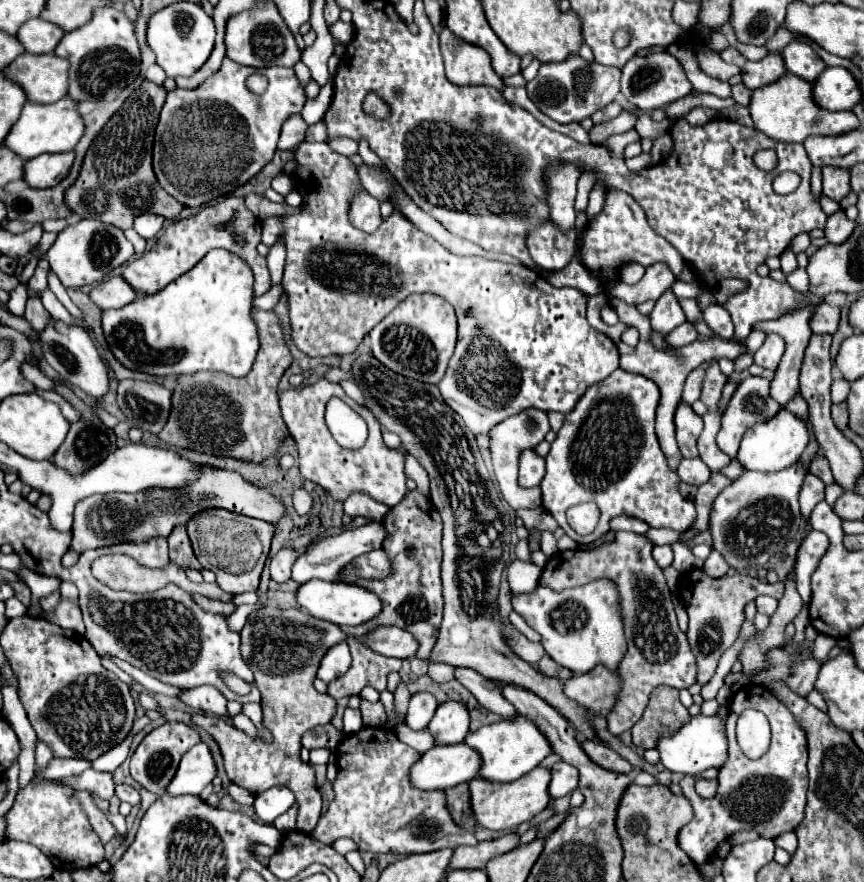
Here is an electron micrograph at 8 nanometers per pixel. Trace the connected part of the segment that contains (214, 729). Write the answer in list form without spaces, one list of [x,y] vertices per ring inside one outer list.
[[[265,606],[251,614],[241,630],[241,654],[255,674],[255,682],[261,692],[263,724],[271,730],[273,742],[265,744],[261,738],[253,740],[225,722],[225,718],[205,716],[201,712],[193,714],[193,722],[217,740],[227,776],[233,784],[253,794],[261,794],[273,786],[287,786],[295,794],[299,802],[297,830],[305,834],[309,834],[319,820],[321,794],[315,786],[313,766],[299,760],[301,736],[311,728],[329,723],[336,714],[336,700],[315,690],[313,678],[321,656],[325,656],[323,652],[341,640],[345,640],[345,634],[337,624],[313,618],[295,608],[281,610],[277,606]]]

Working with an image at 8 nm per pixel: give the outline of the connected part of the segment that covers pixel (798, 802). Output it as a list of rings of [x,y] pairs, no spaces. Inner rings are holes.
[[[751,686],[741,688],[729,706],[727,716],[727,738],[729,738],[729,760],[725,768],[719,770],[717,796],[711,800],[701,798],[695,792],[695,780],[683,776],[679,782],[683,796],[691,802],[693,820],[685,824],[677,834],[679,848],[695,862],[705,864],[721,840],[737,830],[757,830],[765,838],[775,838],[783,832],[791,832],[803,820],[803,810],[807,804],[807,740],[801,726],[795,722],[789,708],[779,702],[767,688],[757,686],[757,696],[753,696]],[[745,708],[755,708],[765,712],[771,722],[771,748],[759,760],[749,760],[735,742],[735,720]]]

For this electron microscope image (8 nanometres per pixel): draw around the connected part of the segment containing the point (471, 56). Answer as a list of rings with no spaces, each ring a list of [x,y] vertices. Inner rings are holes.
[[[441,30],[441,54],[445,62],[447,80],[457,86],[485,84],[493,88],[503,88],[501,78],[493,72],[489,64],[489,54],[483,48],[477,48],[449,32]]]

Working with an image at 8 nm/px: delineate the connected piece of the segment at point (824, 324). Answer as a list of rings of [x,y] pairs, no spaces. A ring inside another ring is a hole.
[[[821,302],[817,306],[817,312],[813,314],[813,320],[811,320],[813,332],[833,336],[837,332],[837,324],[839,324],[839,308],[829,306],[827,302]]]

